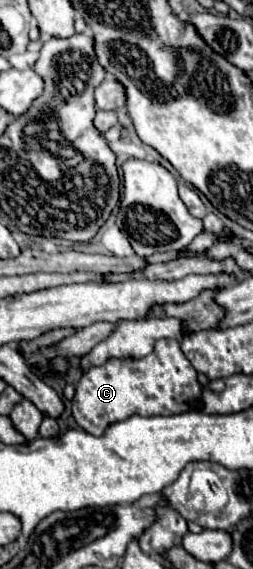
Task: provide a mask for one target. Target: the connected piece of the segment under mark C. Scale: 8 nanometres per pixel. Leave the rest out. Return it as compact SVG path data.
M159 339L155 343L153 353L143 357L143 359L111 359L101 367L91 367L89 371L85 371L81 381L77 383L71 409L73 409L75 421L81 429L85 429L91 435L103 435L103 431L111 423L123 421L131 415L143 415L143 417L177 415L177 413L195 409L191 405L191 401L199 399L199 395L201 395L201 385L197 383L197 371L193 369L193 365L183 355L179 343L175 343L175 339Z

